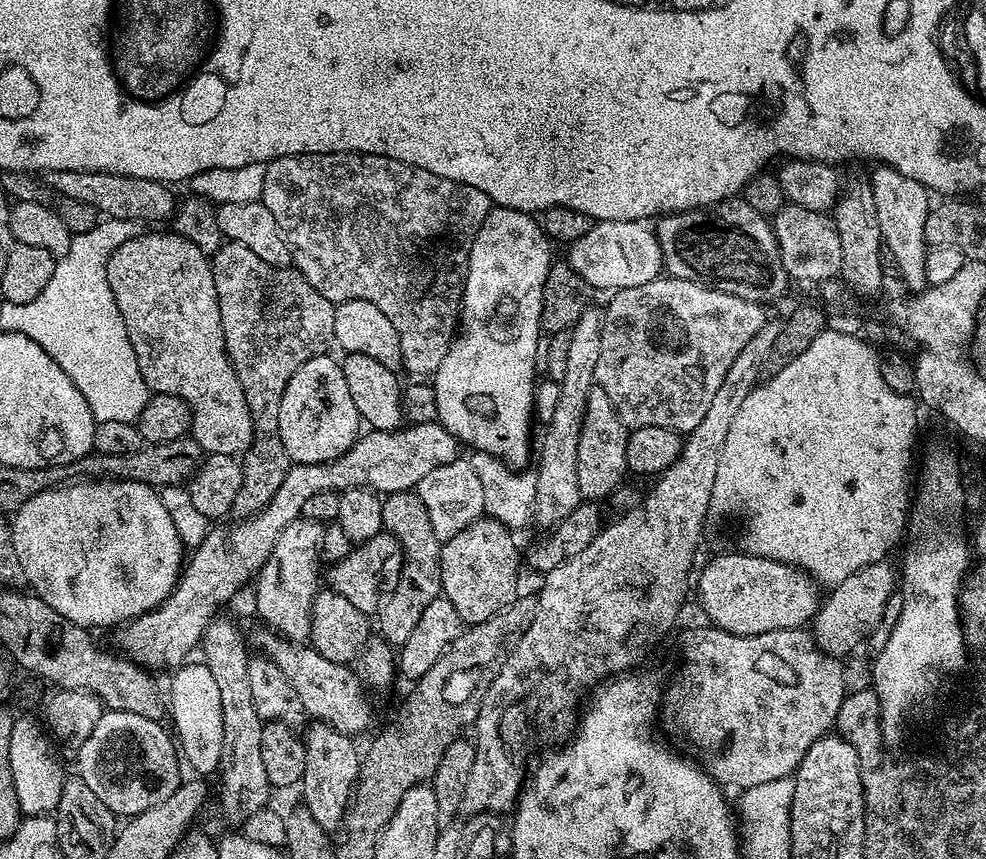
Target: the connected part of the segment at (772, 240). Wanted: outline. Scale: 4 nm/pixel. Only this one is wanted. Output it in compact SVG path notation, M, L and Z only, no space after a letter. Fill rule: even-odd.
M742 198L661 216L655 221L654 231L662 246L667 275L697 280L709 288L757 302L778 299L790 285L771 223Z

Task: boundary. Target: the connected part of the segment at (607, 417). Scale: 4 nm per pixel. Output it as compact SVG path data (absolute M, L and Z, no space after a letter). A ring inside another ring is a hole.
M592 387L590 398L586 398L586 414L582 422L582 434L578 438L578 486L580 495L585 501L600 502L600 499L611 497L617 488L625 483L624 476L629 475L626 462L626 446L628 445L629 427L623 424L614 410L614 402L610 402L610 394L606 390Z

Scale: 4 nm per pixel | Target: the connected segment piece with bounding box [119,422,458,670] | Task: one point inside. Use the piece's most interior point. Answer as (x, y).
(387, 462)

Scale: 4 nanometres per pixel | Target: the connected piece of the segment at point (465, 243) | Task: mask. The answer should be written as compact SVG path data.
M307 152L283 156L277 160L269 160L265 167L265 186L262 203L274 214L274 222L284 235L288 249L292 251L292 264L297 272L301 272L322 294L322 298L338 305L347 300L365 300L374 302L390 322L394 322L394 330L398 330L400 339L400 358L403 371L413 372L413 377L428 378L442 366L442 358L446 358L446 350L452 345L452 337L458 331L460 319L460 302L464 298L464 275L468 272L468 255L472 240L478 234L482 222L494 205L492 199L482 190L474 186L466 186L462 182L454 182L450 178L442 178L430 170L422 170L418 166L410 166L406 162L398 162L394 158L375 156L365 152Z

